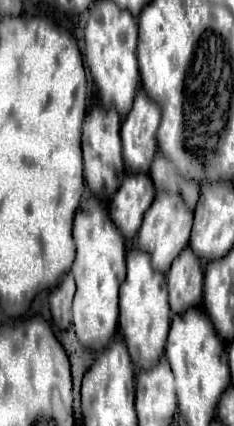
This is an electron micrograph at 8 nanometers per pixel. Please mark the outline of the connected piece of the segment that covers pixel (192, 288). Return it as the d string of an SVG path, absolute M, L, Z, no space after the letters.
M187 246L171 264L167 272L169 304L173 314L185 312L191 306L201 304L203 296L203 264L195 252Z

